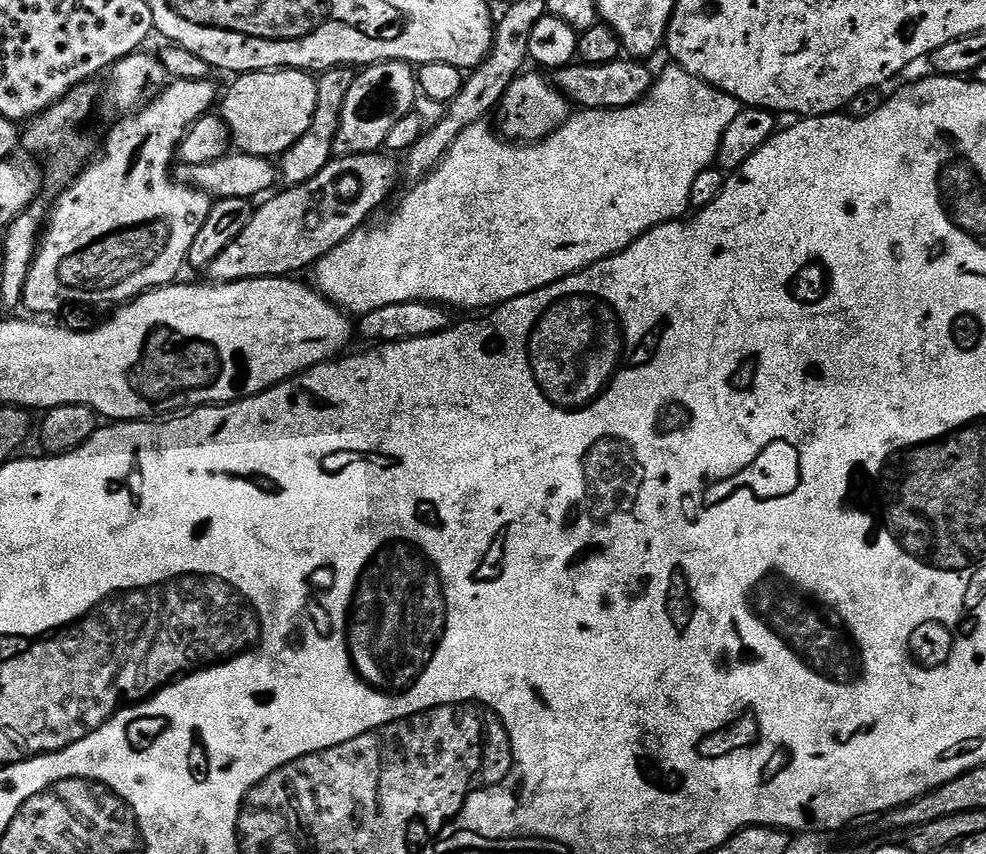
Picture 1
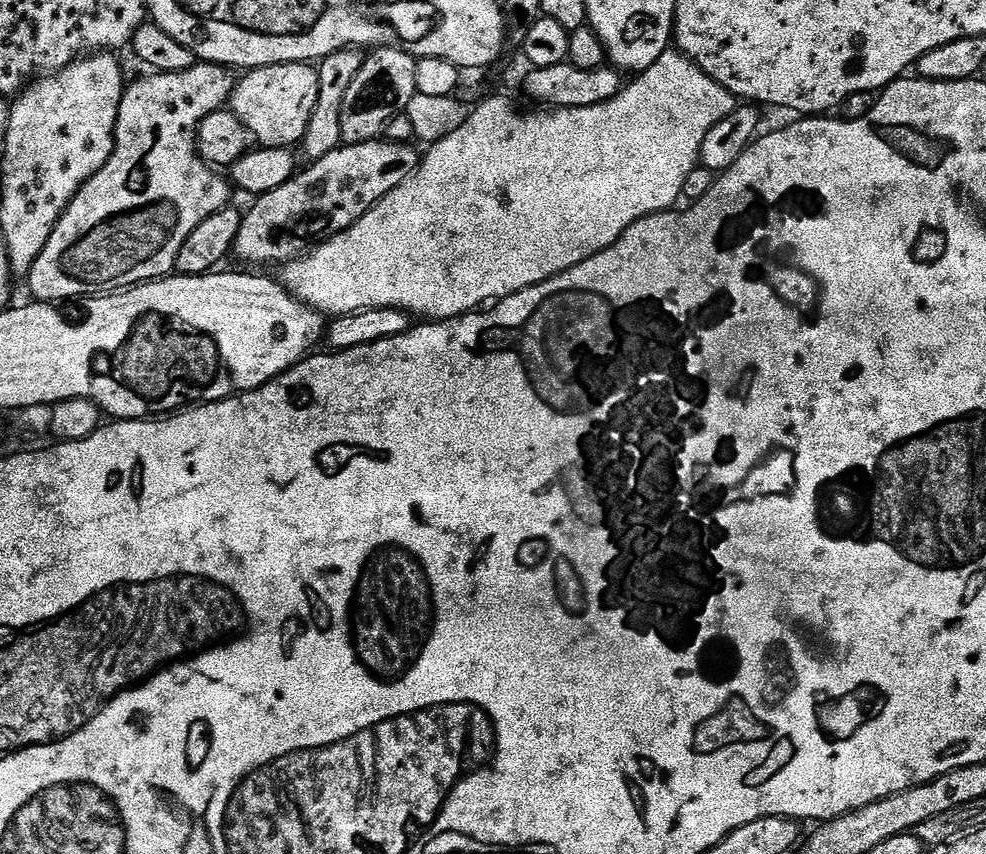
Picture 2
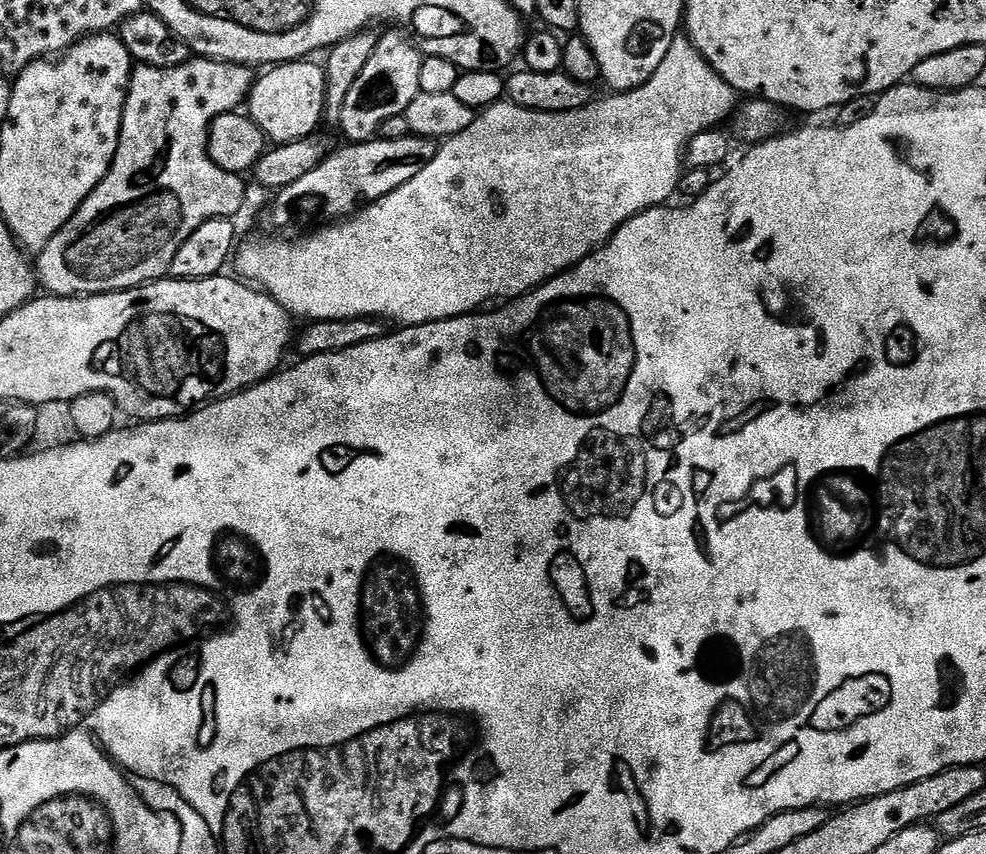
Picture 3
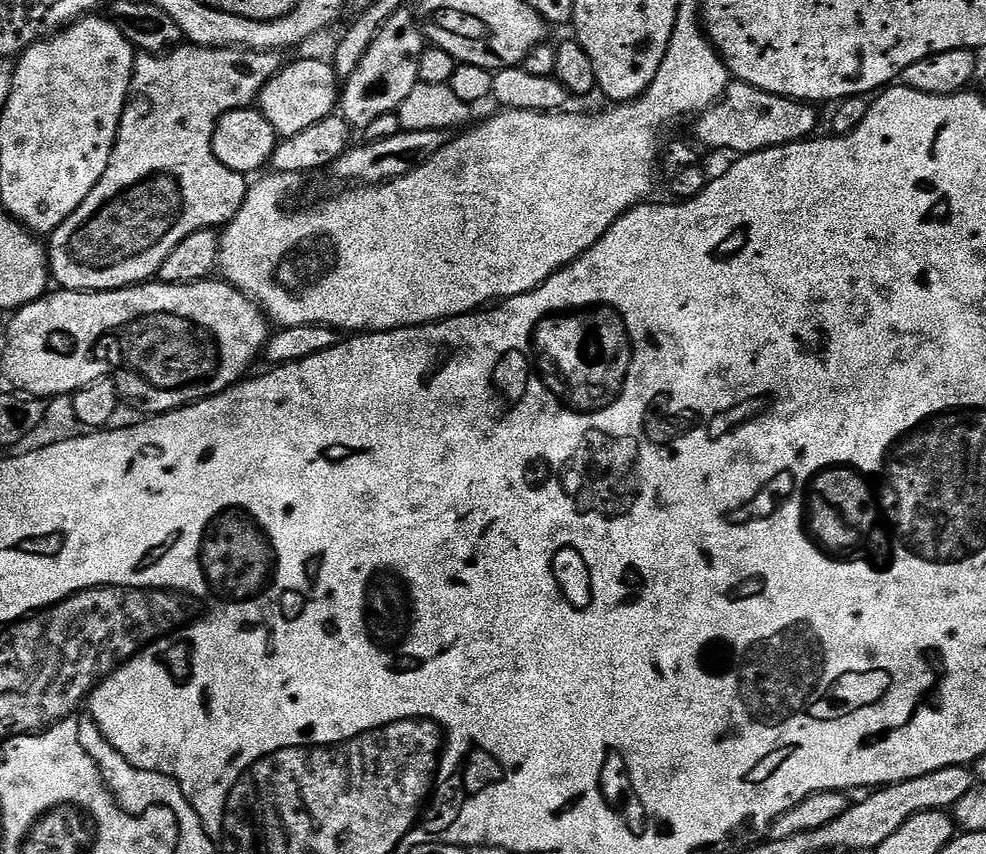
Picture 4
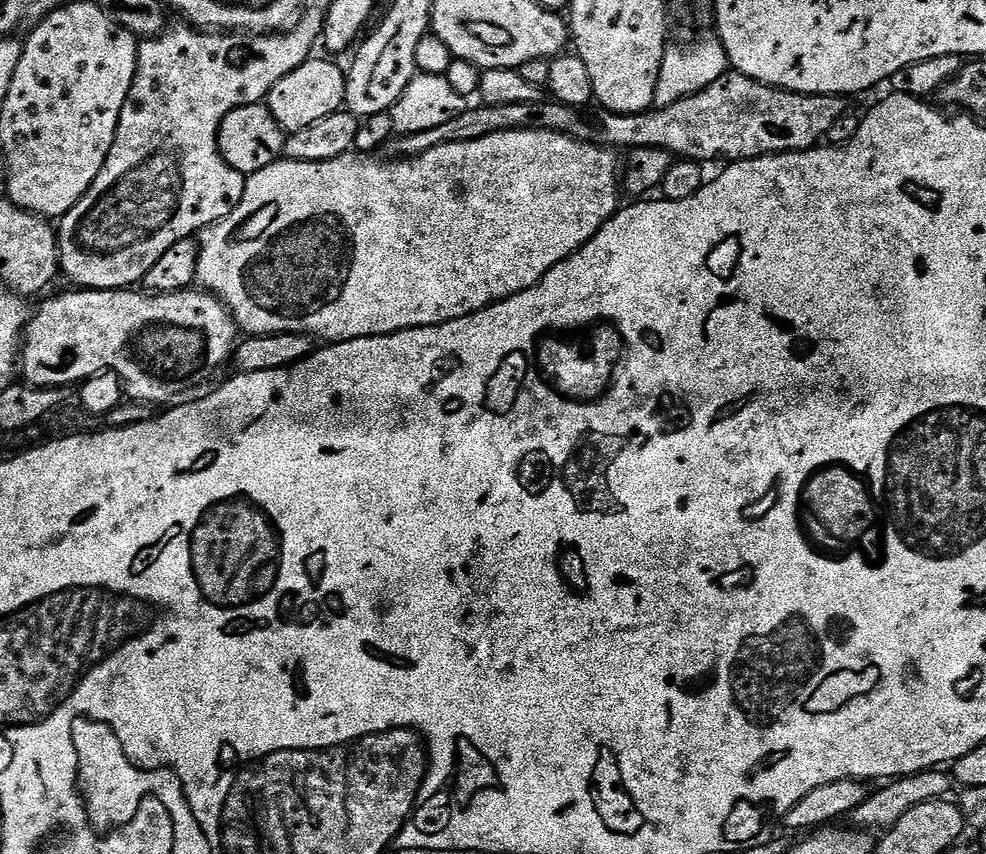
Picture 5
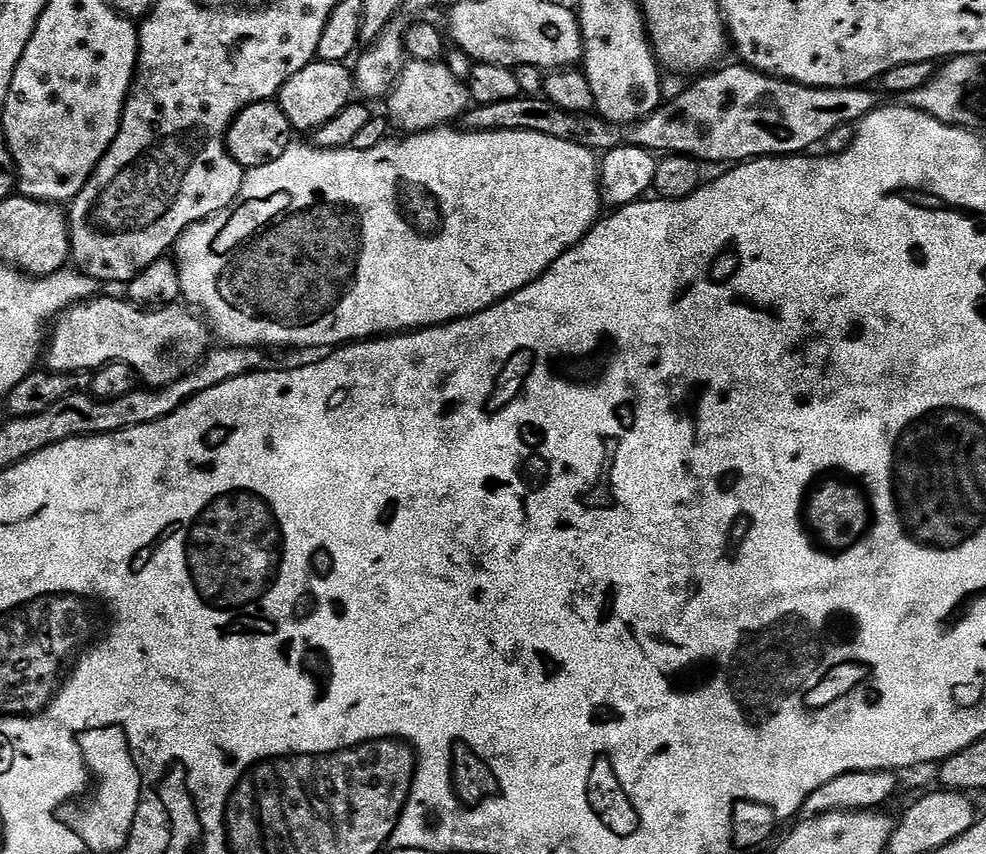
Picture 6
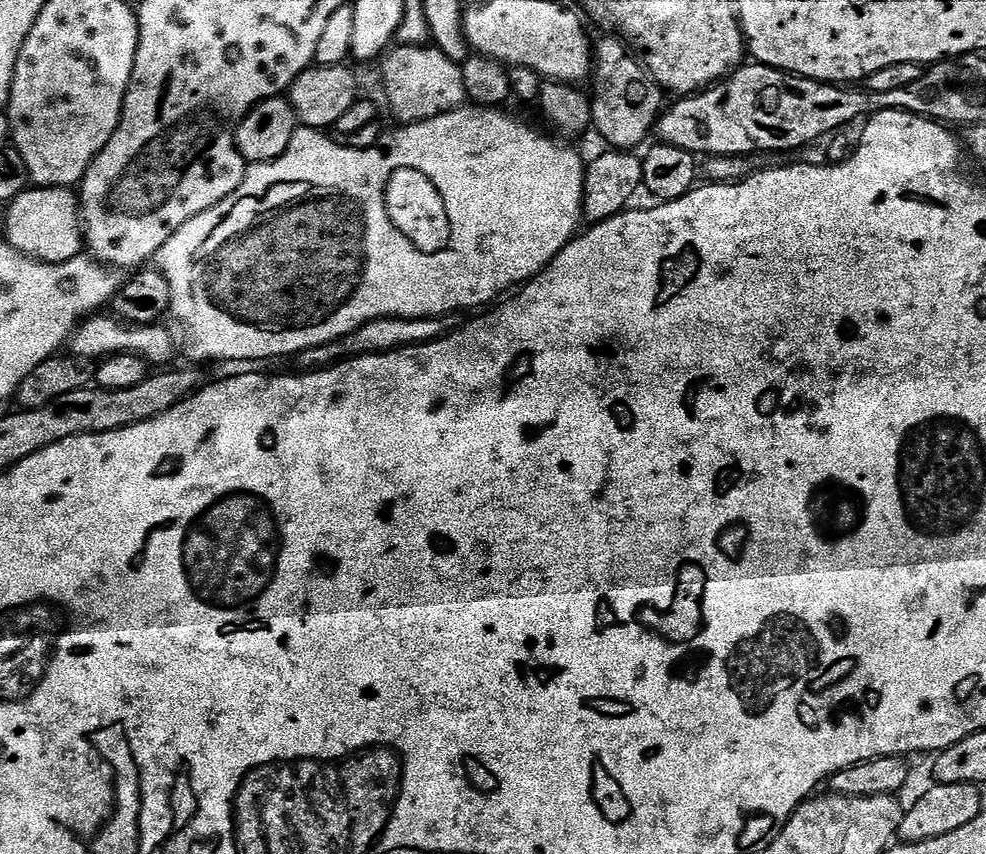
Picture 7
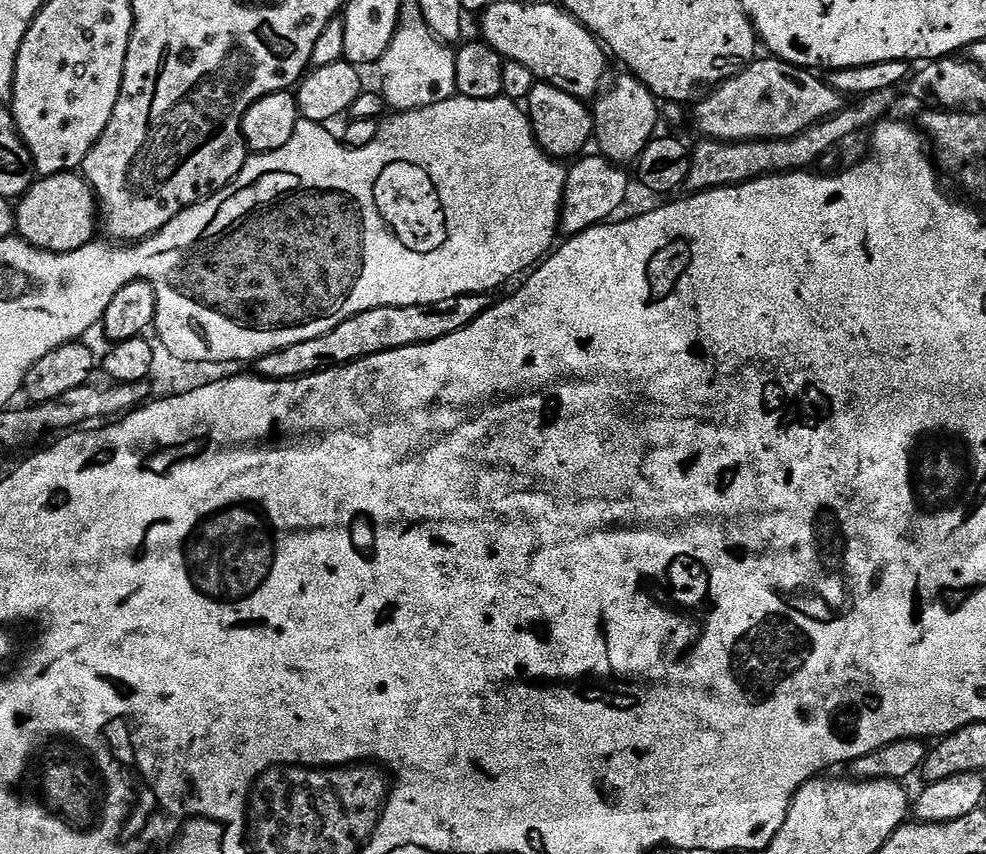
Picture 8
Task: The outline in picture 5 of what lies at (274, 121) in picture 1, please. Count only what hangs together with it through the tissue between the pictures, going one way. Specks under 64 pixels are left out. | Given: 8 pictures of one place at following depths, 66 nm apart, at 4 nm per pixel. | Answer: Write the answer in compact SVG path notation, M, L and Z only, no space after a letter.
M309 58L305 64L298 66L298 70L290 70L290 74L286 74L286 78L282 78L282 82L278 82L278 86L270 90L266 101L268 109L285 133L291 134L304 129L305 126L314 126L314 122L319 122L321 118L326 118L345 107L345 69L340 69L332 61L335 59L316 59Z

